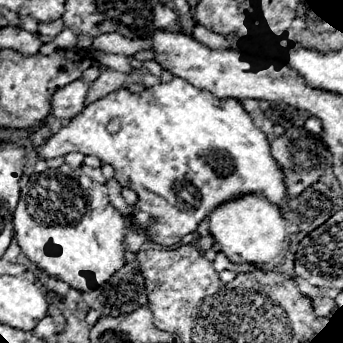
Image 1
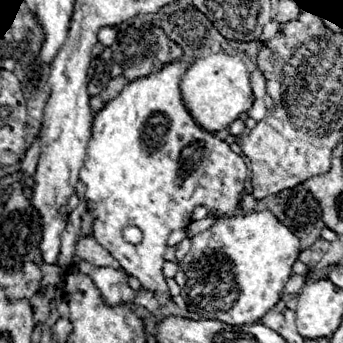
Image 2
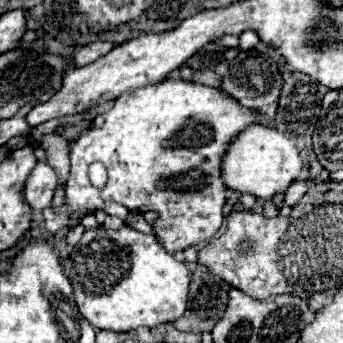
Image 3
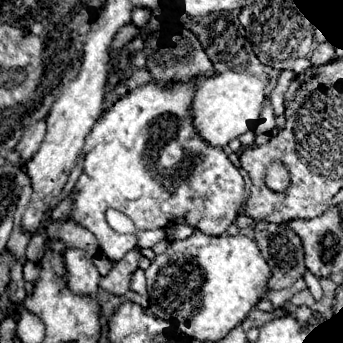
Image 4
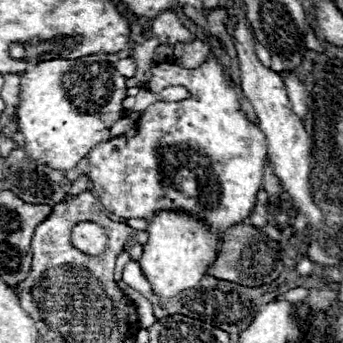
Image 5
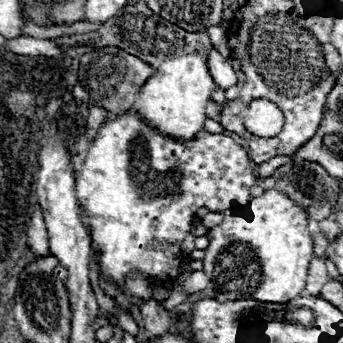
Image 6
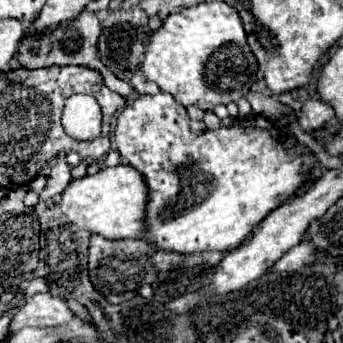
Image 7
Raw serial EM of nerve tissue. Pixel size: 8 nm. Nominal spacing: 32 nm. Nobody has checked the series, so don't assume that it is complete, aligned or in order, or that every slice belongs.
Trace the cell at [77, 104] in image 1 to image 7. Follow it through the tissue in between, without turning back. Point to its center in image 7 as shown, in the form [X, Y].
[314, 112]

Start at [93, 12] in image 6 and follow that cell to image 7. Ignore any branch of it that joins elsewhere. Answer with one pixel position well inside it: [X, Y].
[42, 309]

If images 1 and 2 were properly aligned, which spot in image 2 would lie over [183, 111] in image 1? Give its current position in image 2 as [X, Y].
[110, 167]

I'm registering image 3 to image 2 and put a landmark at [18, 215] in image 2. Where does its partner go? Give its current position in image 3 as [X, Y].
[50, 68]

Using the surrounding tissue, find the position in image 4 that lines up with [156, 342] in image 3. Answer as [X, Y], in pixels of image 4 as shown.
[270, 311]

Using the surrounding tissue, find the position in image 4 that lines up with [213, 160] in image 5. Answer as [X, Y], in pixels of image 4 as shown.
[137, 151]

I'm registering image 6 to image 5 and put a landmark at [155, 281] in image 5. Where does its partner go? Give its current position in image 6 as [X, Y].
[205, 67]

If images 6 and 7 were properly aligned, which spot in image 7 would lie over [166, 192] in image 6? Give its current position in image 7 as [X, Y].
[192, 167]

